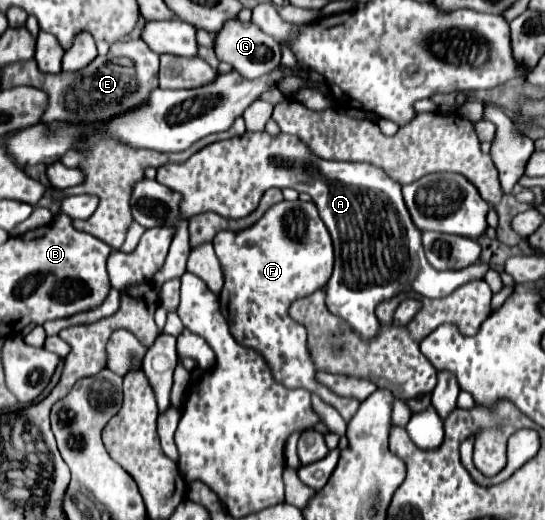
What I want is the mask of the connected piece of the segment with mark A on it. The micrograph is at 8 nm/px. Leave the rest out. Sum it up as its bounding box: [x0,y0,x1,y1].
[156,131,490,339]

